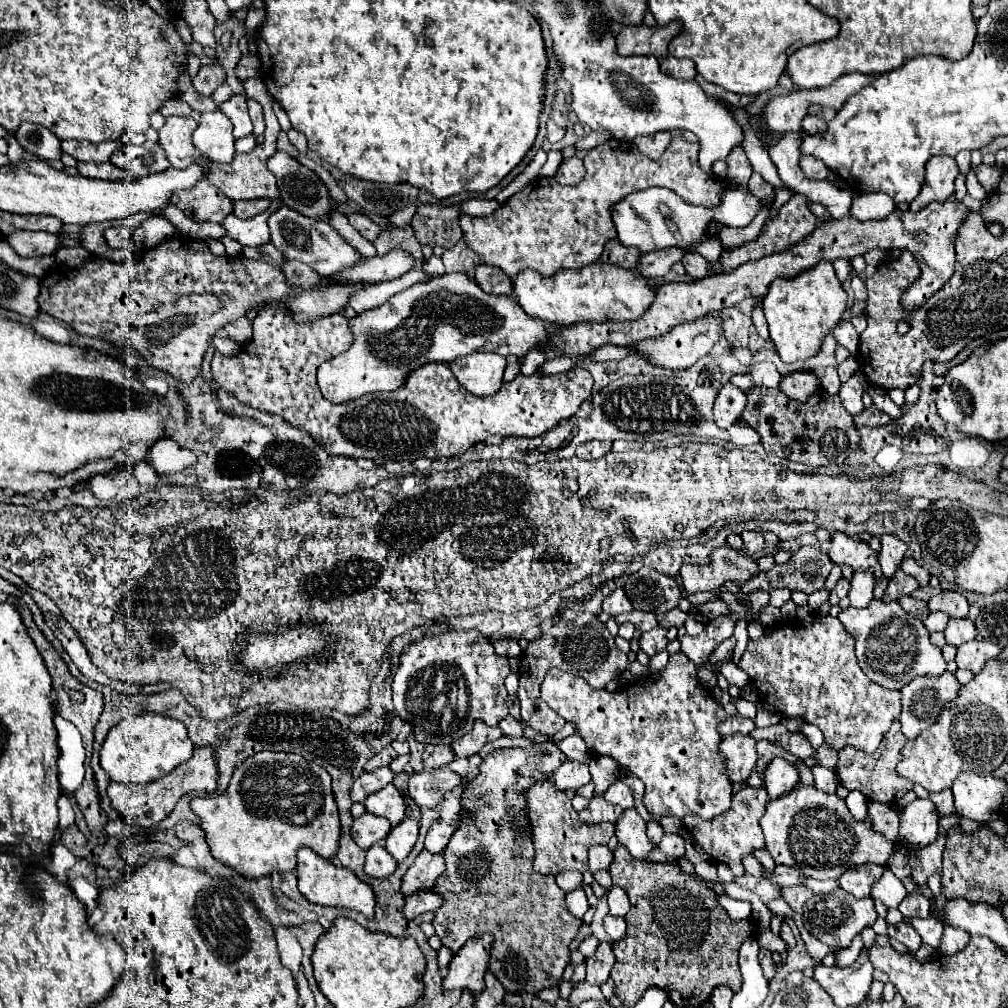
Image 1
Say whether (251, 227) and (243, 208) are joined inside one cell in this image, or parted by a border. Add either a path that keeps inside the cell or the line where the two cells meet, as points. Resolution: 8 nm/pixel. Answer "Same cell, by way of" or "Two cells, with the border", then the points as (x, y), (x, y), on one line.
Two cells, with the border (232, 213), (234, 214), (234, 216), (243, 219), (251, 218), (257, 216), (258, 214), (263, 214), (271, 206), (271, 199)

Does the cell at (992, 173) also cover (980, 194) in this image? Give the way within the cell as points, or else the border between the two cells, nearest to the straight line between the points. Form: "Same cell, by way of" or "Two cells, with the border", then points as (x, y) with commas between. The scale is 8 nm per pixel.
Two cells, with the border (972, 170), (975, 172), (978, 182), (980, 182), (980, 184), (982, 184), (982, 186), (986, 189), (986, 192), (989, 193)

